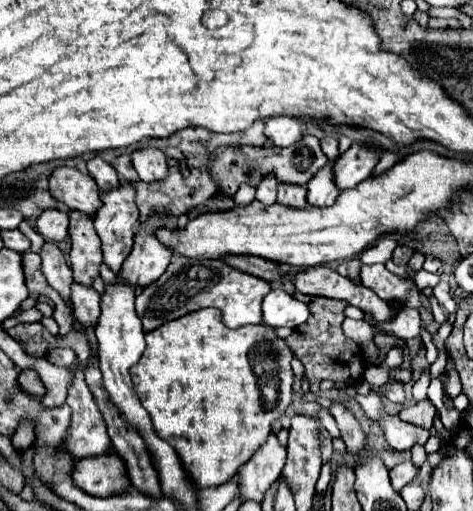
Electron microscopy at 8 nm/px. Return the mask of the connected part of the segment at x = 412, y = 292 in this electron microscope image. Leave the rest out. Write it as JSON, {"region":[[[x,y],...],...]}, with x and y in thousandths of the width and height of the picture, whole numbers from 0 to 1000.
{"region":[[[767,517],[759,552],[784,564],[805,587],[844,587],[860,603],[882,603],[899,634],[915,630],[915,614],[890,603],[886,568],[873,548],[856,548],[856,544],[827,536],[810,517],[780,517],[780,521]]]}

